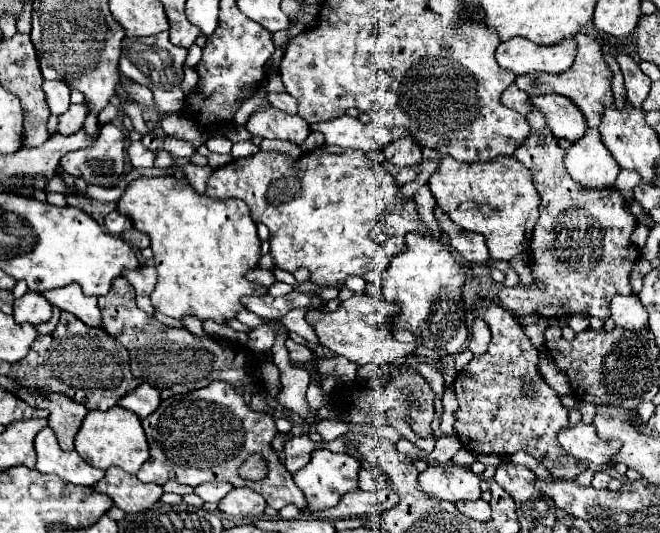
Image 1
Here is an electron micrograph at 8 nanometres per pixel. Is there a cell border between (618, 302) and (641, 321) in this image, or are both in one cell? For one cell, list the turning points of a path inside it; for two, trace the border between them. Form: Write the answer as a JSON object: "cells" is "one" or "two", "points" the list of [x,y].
{"cells":"one","points":[[628,315]]}

